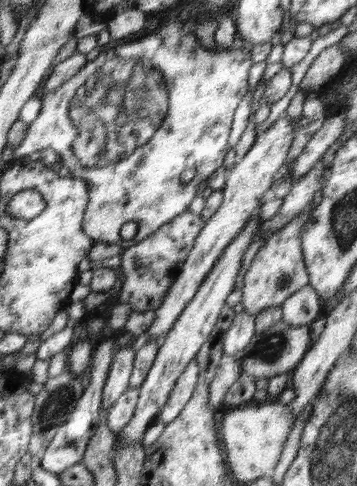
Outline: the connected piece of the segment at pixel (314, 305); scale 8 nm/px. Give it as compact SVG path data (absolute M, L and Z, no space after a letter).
M310 285L291 294L279 307L282 311L281 321L294 328L310 327L320 316L320 299Z

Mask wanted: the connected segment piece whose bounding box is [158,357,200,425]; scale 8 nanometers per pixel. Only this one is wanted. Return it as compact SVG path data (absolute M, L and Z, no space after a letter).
M196 358L188 363L184 372L176 380L176 384L170 392L170 396L166 404L161 408L158 418L164 424L171 423L185 407L185 404L190 400L194 392L200 369L198 368Z

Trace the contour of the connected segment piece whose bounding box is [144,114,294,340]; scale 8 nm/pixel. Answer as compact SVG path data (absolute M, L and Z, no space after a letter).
M282 114L270 128L265 130L264 134L254 141L254 144L238 161L238 164L229 169L226 184L222 189L223 201L212 218L205 221L205 225L198 233L194 246L182 265L181 273L167 291L163 303L155 310L154 323L148 329L144 340L163 338L166 333L170 332L170 328L181 316L184 307L192 300L206 275L217 264L217 260L228 243L235 239L246 221L260 208L264 192L271 188L274 179L280 174L280 169L284 166L292 140L294 140L292 123L290 123L286 114Z

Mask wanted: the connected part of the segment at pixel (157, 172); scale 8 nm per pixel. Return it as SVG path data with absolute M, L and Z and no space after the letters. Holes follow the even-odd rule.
M170 20L168 24L164 24L160 30L154 31L150 35L141 40L124 42L113 42L111 45L103 47L99 56L92 61L86 62L80 71L72 76L68 81L64 82L54 92L48 92L41 100L41 110L38 117L29 125L22 142L18 148L14 150L14 159L28 158L32 152L38 152L51 148L61 157L63 164L71 171L70 176L82 179L90 186L89 201L87 204L86 217L83 219L83 232L87 233L97 242L106 242L112 244L120 244L122 246L138 244L141 240L148 238L153 232L156 232L163 224L170 222L179 214L189 210L189 204L196 197L198 187L201 182L207 179L222 166L224 156L229 150L228 139L231 133L234 114L238 105L246 92L248 92L248 77L252 67L251 52L244 49L218 49L214 52L202 47L201 42L197 39L194 32L186 34L182 33L182 26L178 20ZM194 168L196 174L191 181L190 186L182 186L180 182L181 174L184 170ZM126 222L136 222L138 229L135 237L129 241L125 241L120 237L120 228Z

